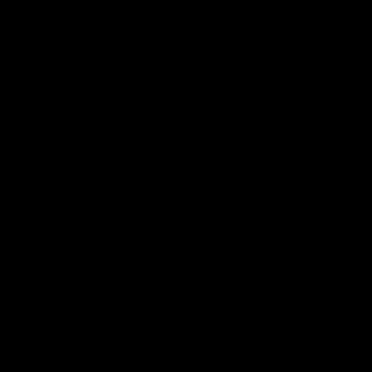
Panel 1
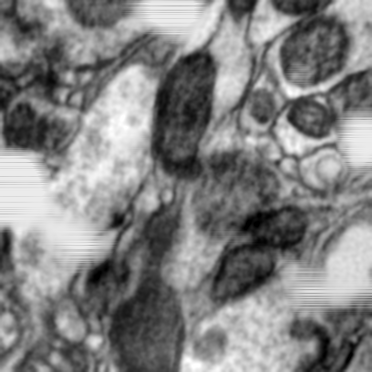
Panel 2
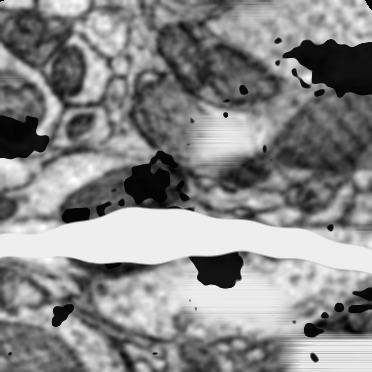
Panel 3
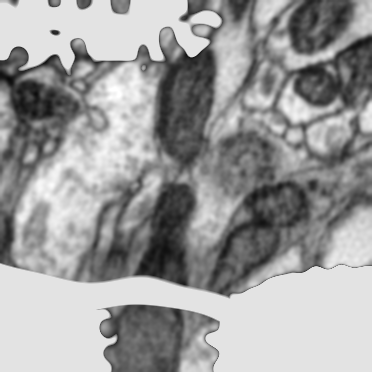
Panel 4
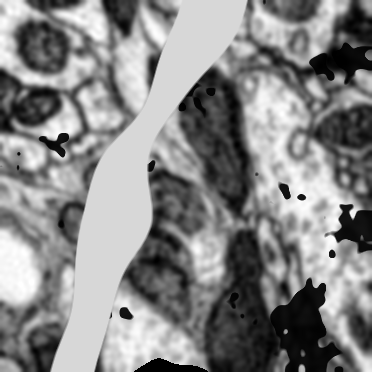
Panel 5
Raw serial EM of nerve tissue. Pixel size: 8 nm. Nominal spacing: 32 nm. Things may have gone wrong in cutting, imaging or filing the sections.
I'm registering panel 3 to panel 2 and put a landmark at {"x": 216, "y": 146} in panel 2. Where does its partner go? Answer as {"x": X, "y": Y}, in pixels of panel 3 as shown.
{"x": 135, "y": 148}

